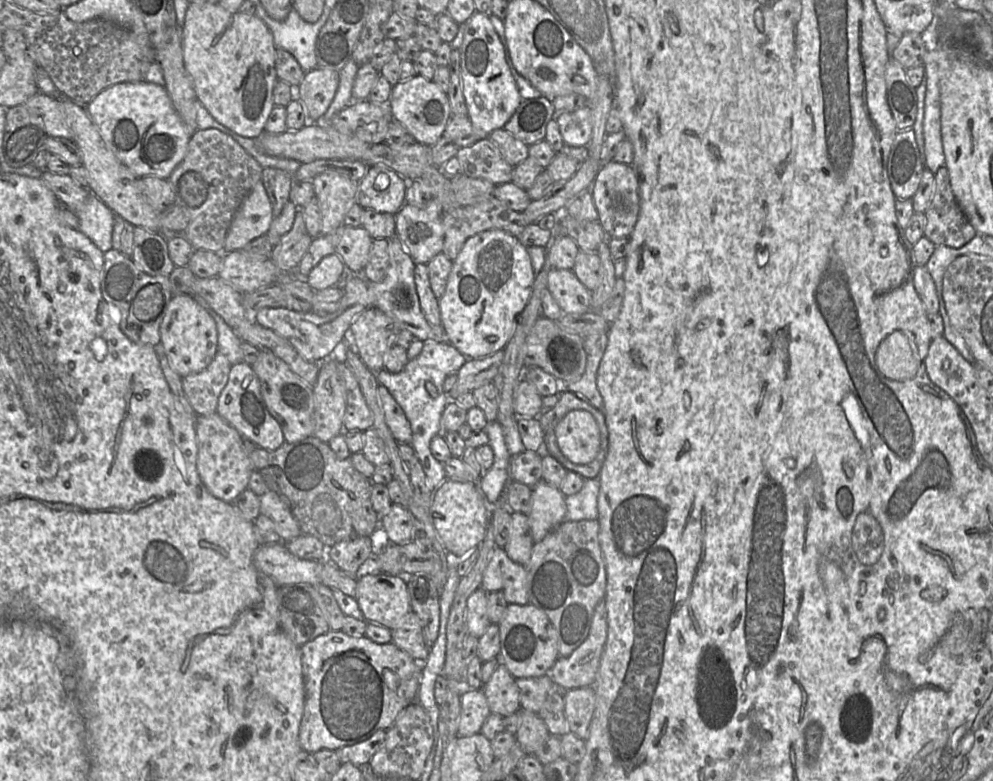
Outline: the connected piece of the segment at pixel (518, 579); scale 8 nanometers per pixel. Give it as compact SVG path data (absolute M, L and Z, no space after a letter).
M494 547L483 573L481 588L487 593L502 593L508 604L529 604L526 567L512 561L502 547Z

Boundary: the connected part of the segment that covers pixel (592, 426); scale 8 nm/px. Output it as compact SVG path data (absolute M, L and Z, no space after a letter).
M569 412L557 424L555 436L563 455L576 465L591 463L599 453L600 430L589 412Z

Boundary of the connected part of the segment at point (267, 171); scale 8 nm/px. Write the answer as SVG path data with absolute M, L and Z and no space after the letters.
M263 168L261 182L273 208L274 217L282 213L284 205L290 201L293 175L277 168Z

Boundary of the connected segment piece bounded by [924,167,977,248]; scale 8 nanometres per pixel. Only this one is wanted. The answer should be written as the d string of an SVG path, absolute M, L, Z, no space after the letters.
M939 168L934 175L936 188L933 199L924 212L924 237L935 245L960 248L970 242L977 232L954 196L947 168Z

